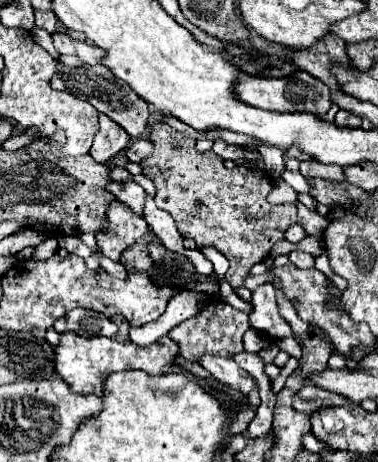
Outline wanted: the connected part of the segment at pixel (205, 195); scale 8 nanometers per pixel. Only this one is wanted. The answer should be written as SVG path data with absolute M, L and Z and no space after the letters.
M165 122L153 124L149 130L149 140L155 144L155 152L141 160L141 164L145 174L157 186L155 204L173 216L185 238L193 238L197 244L215 246L229 260L225 280L233 288L243 286L251 266L265 260L271 246L297 222L297 206L271 206L267 202L267 196L273 190L273 180L263 170L247 166L235 166L229 170L225 168L223 158L211 150L199 154L193 138L175 132Z

